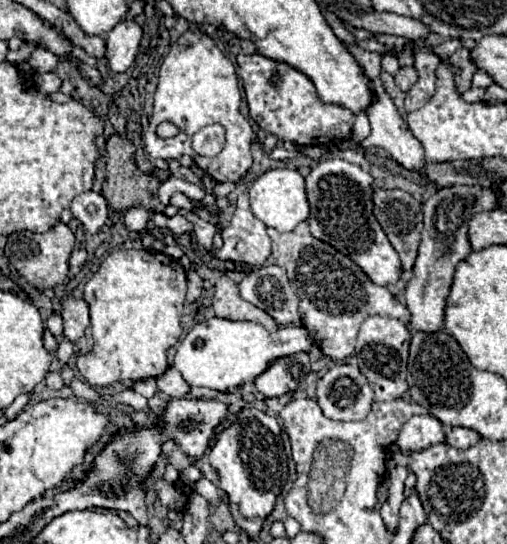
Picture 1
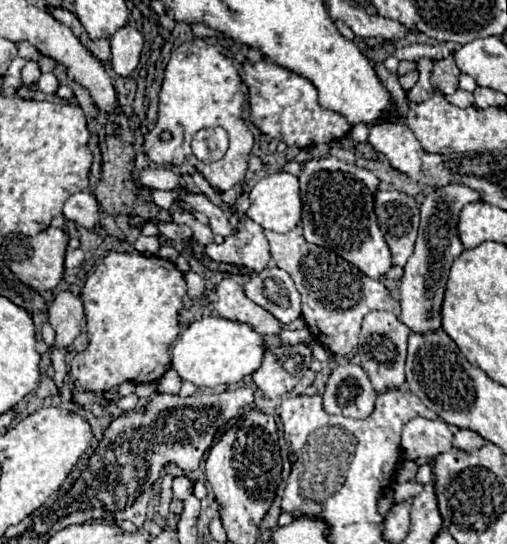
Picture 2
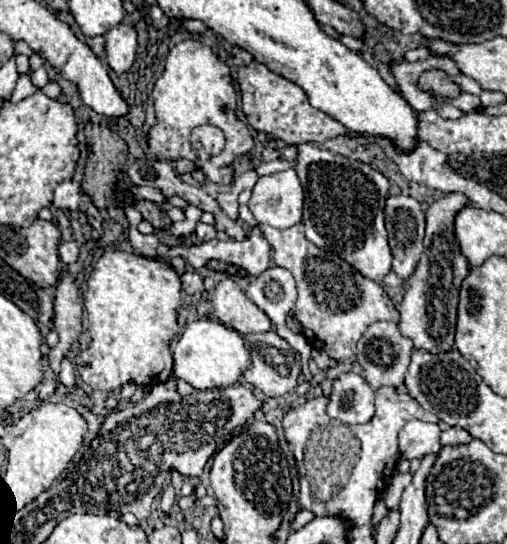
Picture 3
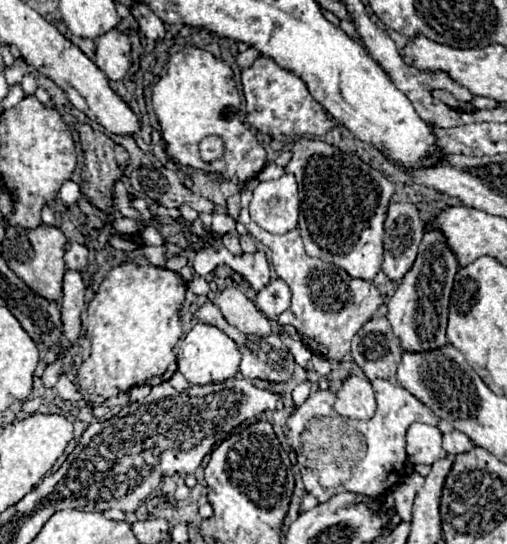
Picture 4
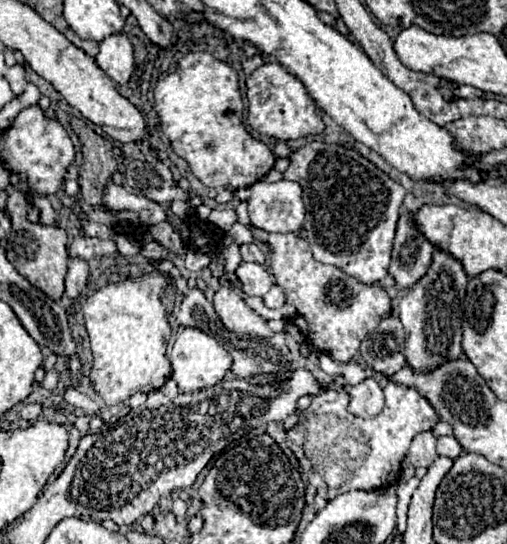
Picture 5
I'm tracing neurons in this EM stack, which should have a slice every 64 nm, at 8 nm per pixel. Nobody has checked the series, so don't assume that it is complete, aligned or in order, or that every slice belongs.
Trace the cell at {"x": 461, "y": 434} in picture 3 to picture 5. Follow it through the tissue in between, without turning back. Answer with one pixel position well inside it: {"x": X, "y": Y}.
{"x": 448, "y": 447}

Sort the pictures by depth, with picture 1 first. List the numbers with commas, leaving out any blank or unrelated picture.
1, 2, 3, 4, 5

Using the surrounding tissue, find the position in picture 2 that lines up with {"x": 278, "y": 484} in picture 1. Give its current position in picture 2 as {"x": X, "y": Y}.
{"x": 269, "y": 480}

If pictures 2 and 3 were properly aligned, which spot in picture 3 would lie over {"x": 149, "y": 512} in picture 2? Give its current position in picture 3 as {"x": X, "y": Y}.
{"x": 153, "y": 507}

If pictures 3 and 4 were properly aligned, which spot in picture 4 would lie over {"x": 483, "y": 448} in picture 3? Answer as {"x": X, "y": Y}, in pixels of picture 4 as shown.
{"x": 490, "y": 455}

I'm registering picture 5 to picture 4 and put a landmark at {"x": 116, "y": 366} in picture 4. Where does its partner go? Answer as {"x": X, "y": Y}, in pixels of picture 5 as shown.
{"x": 114, "y": 368}

